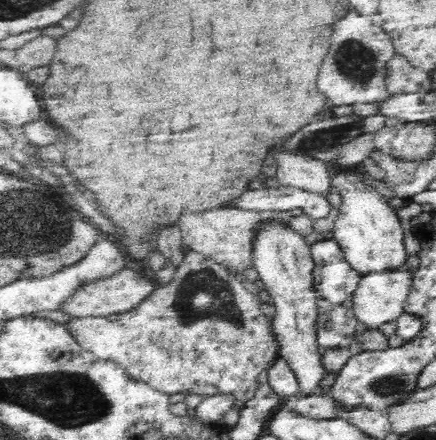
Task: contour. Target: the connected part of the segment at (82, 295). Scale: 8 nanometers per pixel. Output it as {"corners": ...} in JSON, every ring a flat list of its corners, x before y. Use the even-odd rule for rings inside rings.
{"corners":[[125,268,105,279,96,279,79,286,79,289,62,305,62,311,75,318,107,317,113,313,125,313,148,299,155,291,153,277,148,271,137,273]]}

